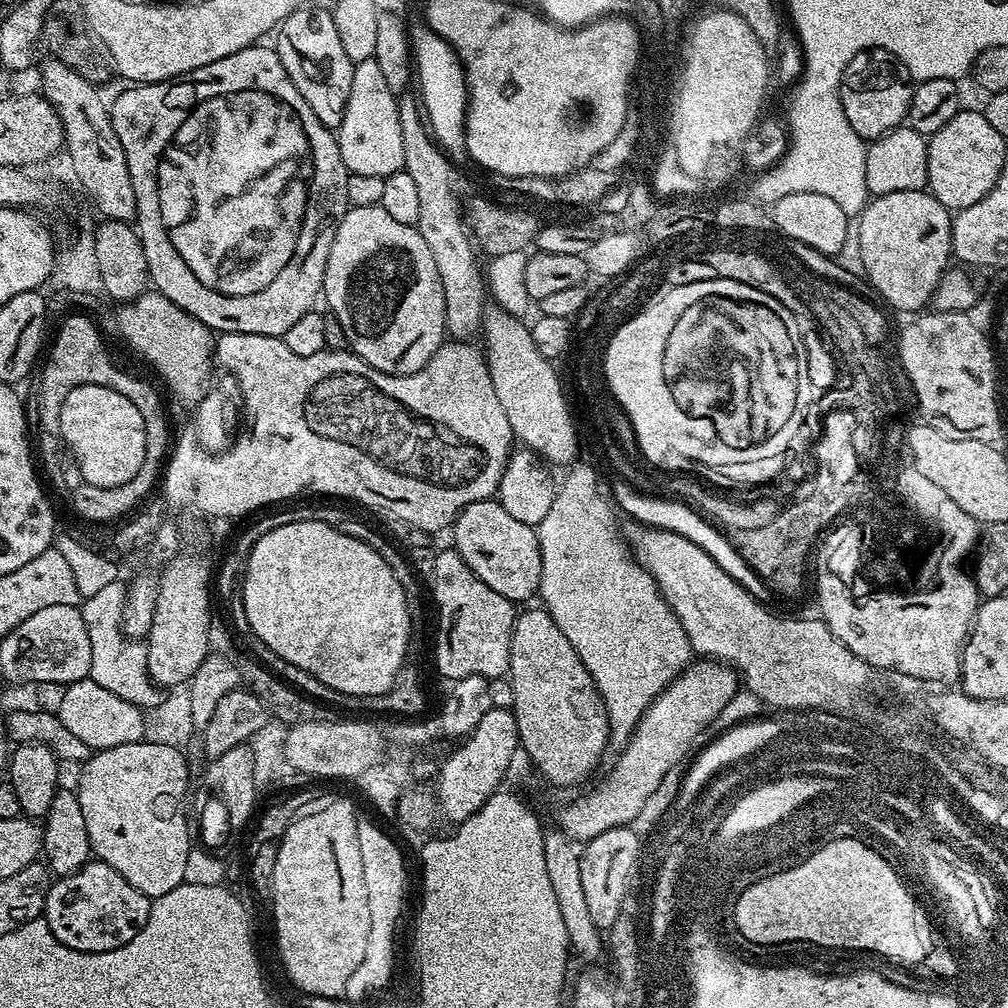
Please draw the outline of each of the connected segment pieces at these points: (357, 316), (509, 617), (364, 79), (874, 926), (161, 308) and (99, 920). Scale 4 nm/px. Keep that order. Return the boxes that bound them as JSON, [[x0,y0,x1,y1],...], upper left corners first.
[[322,204,446,375],[430,547,518,681],[338,58,404,176],[732,844,926,960],[116,290,217,402],[42,859,152,952]]

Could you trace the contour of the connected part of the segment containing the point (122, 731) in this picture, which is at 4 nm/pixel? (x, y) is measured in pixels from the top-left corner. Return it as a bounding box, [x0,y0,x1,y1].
[58,680,145,750]

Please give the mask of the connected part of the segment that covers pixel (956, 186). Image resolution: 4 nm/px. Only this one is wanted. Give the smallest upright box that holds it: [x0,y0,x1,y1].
[927,110,1006,210]

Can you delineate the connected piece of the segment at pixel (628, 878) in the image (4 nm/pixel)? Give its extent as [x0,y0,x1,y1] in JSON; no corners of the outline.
[579,825,640,931]

